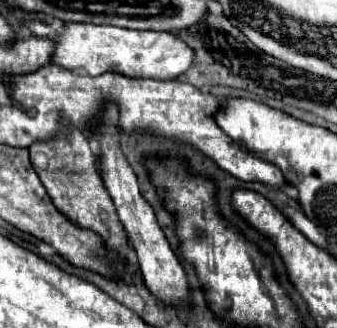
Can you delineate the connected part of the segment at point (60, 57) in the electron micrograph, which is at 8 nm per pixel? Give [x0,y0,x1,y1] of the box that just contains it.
[27,22,195,80]

